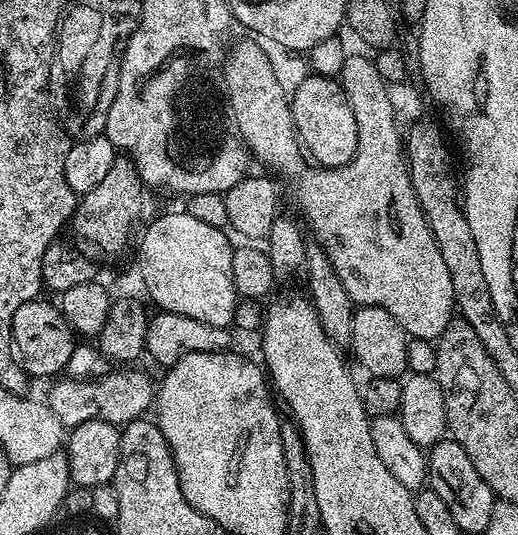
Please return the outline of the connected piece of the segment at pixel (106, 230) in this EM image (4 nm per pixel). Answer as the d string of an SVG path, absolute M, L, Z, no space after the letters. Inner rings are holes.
M118 157L107 172L107 177L103 177L95 189L80 196L71 218L74 233L105 255L119 254L128 245L129 238L133 235L133 226L141 215L141 191L143 192L143 184L133 164L128 158Z

